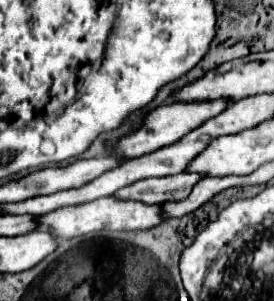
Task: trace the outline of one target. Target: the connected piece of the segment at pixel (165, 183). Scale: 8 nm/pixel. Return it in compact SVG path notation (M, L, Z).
M178 173L172 177L158 177L158 179L144 179L128 185L126 189L118 189L114 193L116 199L122 201L140 201L146 205L160 205L164 201L182 201L190 195L192 185L198 183L202 177L198 173Z

